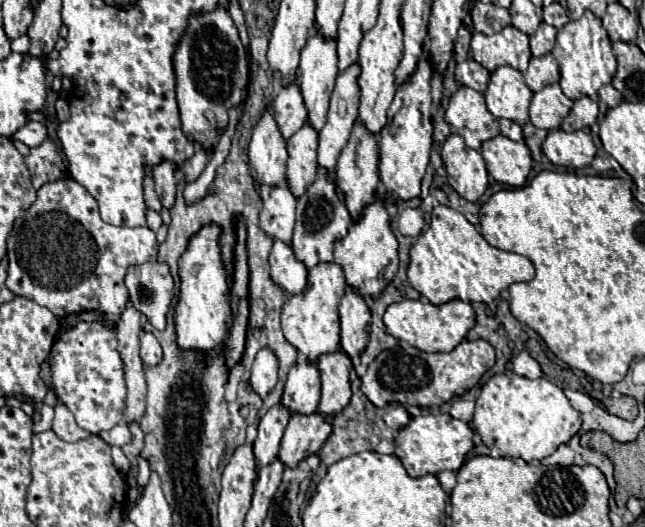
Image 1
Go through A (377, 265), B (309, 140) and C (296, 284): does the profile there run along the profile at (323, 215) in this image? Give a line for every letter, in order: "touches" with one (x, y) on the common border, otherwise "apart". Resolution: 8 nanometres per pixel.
A: touches (339, 240)
B: touches (309, 185)
C: touches (296, 258)

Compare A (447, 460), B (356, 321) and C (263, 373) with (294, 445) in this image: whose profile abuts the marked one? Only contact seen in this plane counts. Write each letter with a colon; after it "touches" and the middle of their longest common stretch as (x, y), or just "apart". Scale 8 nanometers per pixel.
A: apart
B: apart
C: apart

